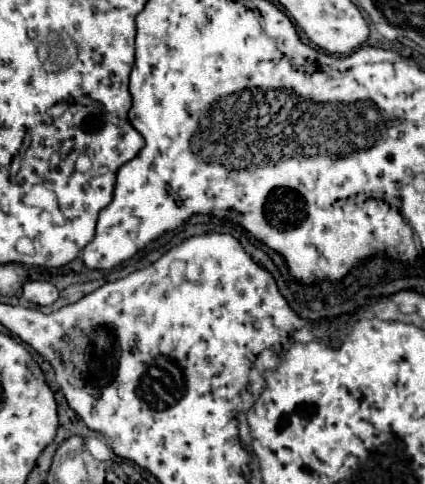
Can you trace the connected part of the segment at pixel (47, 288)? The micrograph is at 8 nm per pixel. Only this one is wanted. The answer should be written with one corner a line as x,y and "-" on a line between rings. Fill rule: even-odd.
29,281
23,287
23,295
37,305
51,305
57,299
57,289
49,281

